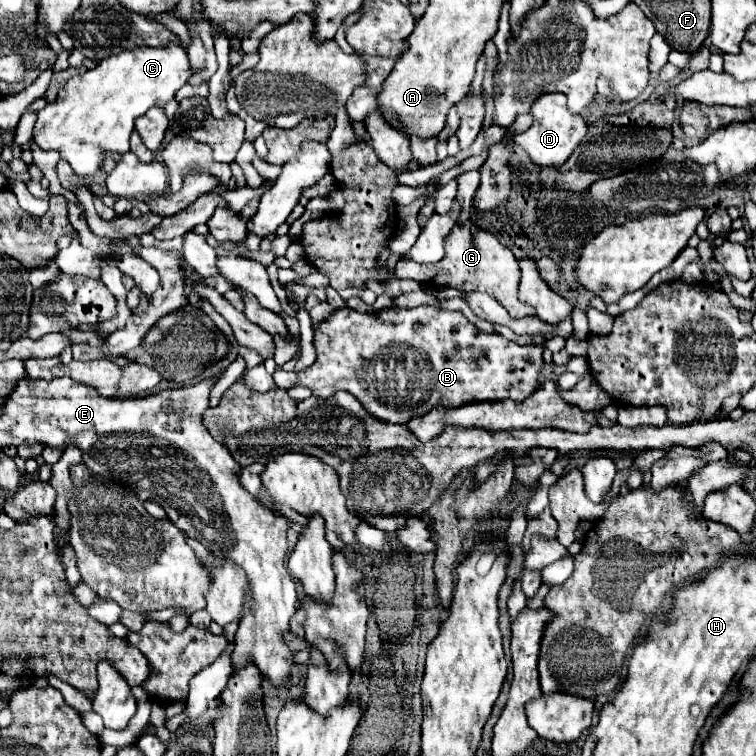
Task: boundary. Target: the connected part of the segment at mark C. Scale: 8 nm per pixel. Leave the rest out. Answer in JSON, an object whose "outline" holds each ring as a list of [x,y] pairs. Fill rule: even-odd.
{"outline":[[[167,42],[163,48],[121,50],[103,58],[95,70],[71,76],[59,90],[57,104],[47,104],[37,114],[33,138],[43,150],[59,150],[77,176],[93,176],[101,168],[101,152],[127,152],[135,118],[153,106],[163,108],[189,78],[189,56],[177,42]]]}

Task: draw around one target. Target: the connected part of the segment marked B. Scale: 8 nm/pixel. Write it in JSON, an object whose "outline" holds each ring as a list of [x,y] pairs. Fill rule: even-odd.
{"outline":[[[417,306],[411,310],[397,310],[397,308],[387,308],[383,312],[371,312],[371,314],[361,314],[355,312],[351,308],[339,308],[333,310],[331,316],[323,322],[315,322],[313,324],[313,332],[315,332],[315,348],[317,348],[317,360],[311,368],[303,370],[297,374],[297,382],[295,386],[309,386],[313,390],[315,396],[321,398],[329,398],[339,390],[347,390],[353,396],[357,396],[357,400],[367,408],[369,414],[373,414],[375,418],[383,420],[383,422],[395,422],[395,424],[405,424],[409,418],[413,416],[423,416],[431,406],[435,406],[437,402],[441,402],[443,406],[461,406],[461,404],[469,404],[469,402],[483,402],[483,400],[503,400],[503,398],[511,398],[511,400],[525,400],[527,396],[531,396],[531,392],[535,392],[535,388],[539,386],[539,374],[543,368],[543,346],[531,344],[531,346],[519,346],[513,344],[509,340],[505,340],[499,334],[485,334],[481,330],[477,330],[459,310],[441,310],[437,306]]]}

